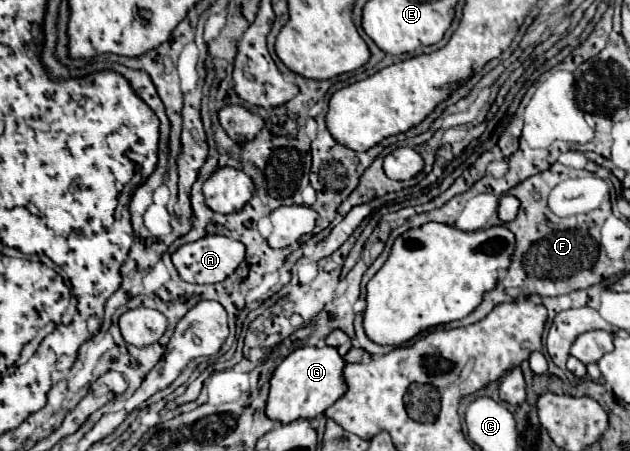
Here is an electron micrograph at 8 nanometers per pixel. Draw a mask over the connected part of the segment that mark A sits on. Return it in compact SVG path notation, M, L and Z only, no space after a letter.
M207 235L195 243L187 243L183 247L179 247L173 255L173 265L179 271L179 277L187 283L219 283L225 277L229 277L237 265L245 259L245 245L223 237L223 235Z

